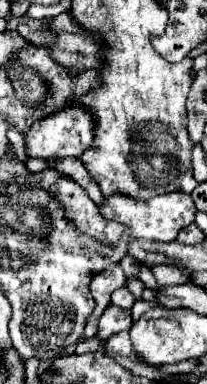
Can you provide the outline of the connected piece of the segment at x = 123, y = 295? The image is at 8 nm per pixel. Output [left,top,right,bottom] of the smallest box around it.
[111,286,135,308]

